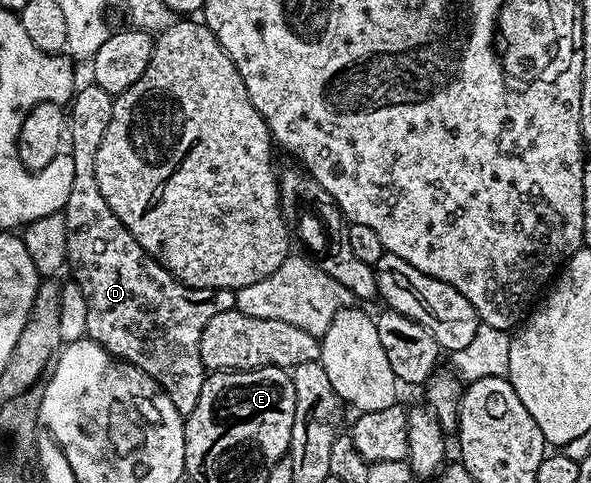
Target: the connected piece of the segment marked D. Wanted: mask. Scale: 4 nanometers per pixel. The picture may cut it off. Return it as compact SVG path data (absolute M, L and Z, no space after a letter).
M94 84L80 85L69 103L69 153L75 175L73 189L66 194L67 207L61 211L67 225L67 266L71 270L70 277L88 304L86 337L101 344L101 348L108 350L114 358L133 364L142 374L148 374L163 388L169 400L173 400L177 412L186 416L197 408L197 396L201 396L205 377L205 367L199 359L201 332L213 316L235 309L235 291L225 288L194 290L184 282L178 282L156 258L141 248L141 244L137 244L137 240L133 240L125 224L121 224L109 204L105 204L105 196L101 196L101 188L97 188L95 161L97 148L101 148L101 140L105 137L105 128L109 128L113 116L114 103L112 94Z

